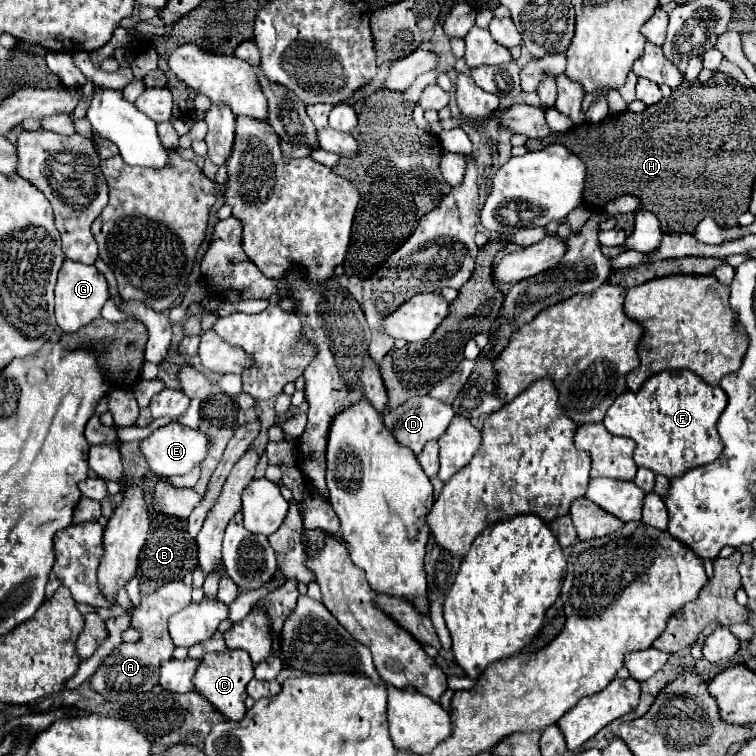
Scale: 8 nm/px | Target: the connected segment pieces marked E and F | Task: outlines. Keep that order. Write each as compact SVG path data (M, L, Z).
M170 422L158 430L154 430L148 438L144 438L140 442L140 450L148 462L148 468L158 474L158 476L176 476L176 474L186 474L190 472L194 466L198 466L204 456L206 456L206 444L208 438L194 428L188 428L180 422Z
M690 370L660 372L642 384L640 390L626 390L608 408L604 426L616 436L628 436L636 442L634 462L666 478L680 476L688 470L684 452L700 450L700 466L714 462L722 452L716 432L720 412L726 408L726 394L720 386L710 386Z

